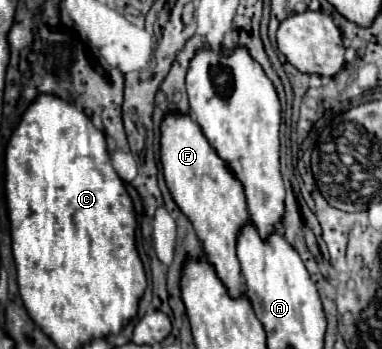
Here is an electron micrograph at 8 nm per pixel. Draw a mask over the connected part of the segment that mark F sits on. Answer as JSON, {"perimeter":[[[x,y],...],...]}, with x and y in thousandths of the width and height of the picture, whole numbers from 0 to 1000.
{"perimeter":[[[437,338],[437,350],[427,350],[421,470],[453,573],[500,630],[531,699],[537,745],[558,762],[599,848],[626,854],[636,842],[636,814],[615,711],[631,653],[652,636],[636,533],[626,533],[626,521],[615,521],[615,499],[605,499],[605,487],[573,464],[573,447],[563,430],[552,430],[526,367],[500,338]]]}

